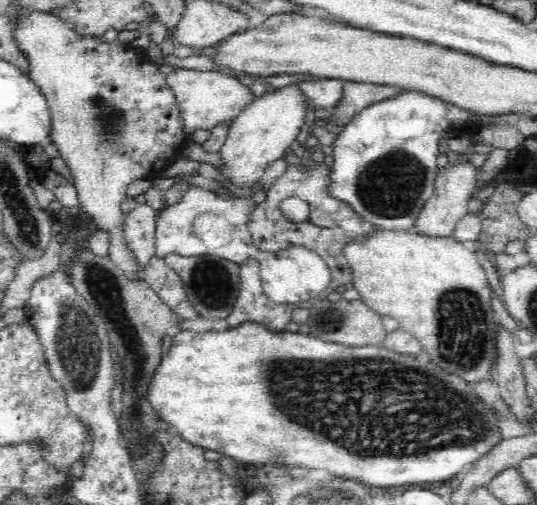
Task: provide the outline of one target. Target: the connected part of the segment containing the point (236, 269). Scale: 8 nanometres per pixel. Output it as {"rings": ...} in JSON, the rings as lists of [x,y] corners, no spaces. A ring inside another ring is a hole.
{"rings":[[[169,253],[163,260],[166,267],[170,267],[180,275],[188,300],[201,318],[205,321],[207,319],[226,320],[240,292],[240,264],[209,254],[183,257],[178,253]]]}

